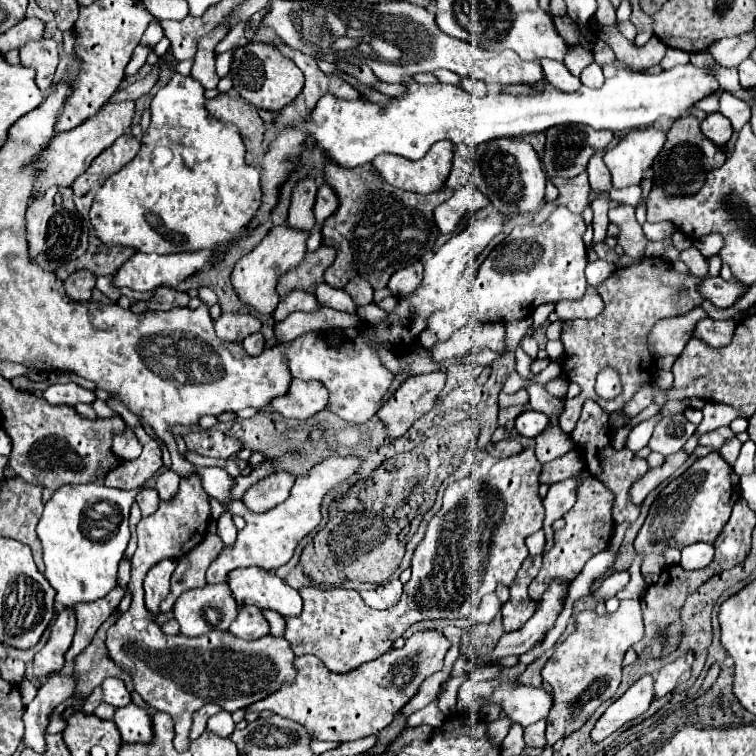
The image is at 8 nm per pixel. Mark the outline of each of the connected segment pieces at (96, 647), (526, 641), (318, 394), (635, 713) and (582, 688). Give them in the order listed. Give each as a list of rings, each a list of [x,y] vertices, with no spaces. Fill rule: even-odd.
[[[114,613],[96,633],[94,641],[88,645],[86,651],[82,651],[76,657],[76,665],[74,665],[74,673],[78,675],[80,683],[76,689],[76,695],[86,697],[94,687],[102,685],[102,681],[106,677],[122,677],[126,681],[126,687],[130,692],[134,691],[132,685],[132,677],[130,673],[126,673],[126,669],[122,669],[120,665],[114,665],[114,661],[108,657],[108,649],[106,649],[106,629],[118,619],[118,615]]]
[[[554,579],[550,583],[550,587],[546,589],[546,593],[542,595],[542,599],[538,601],[536,611],[526,621],[526,625],[522,625],[516,631],[506,633],[486,659],[502,659],[508,655],[522,655],[522,653],[530,651],[532,647],[536,647],[538,643],[542,643],[542,639],[554,627],[554,623],[562,611],[564,597],[568,593],[568,585],[570,583],[564,579]]]
[[[292,379],[286,395],[276,397],[270,407],[284,417],[308,419],[328,405],[328,389],[320,381]]]
[[[650,673],[642,675],[618,701],[614,701],[604,715],[596,721],[592,729],[592,739],[602,741],[604,737],[612,735],[624,723],[640,717],[648,711],[650,703],[654,701],[654,677]]]
[[[622,601],[618,611],[598,615],[596,611],[580,611],[576,615],[576,629],[542,667],[542,679],[550,683],[554,705],[548,713],[546,741],[554,745],[558,739],[578,731],[588,717],[610,697],[614,697],[622,679],[624,653],[642,639],[642,611],[640,601]]]

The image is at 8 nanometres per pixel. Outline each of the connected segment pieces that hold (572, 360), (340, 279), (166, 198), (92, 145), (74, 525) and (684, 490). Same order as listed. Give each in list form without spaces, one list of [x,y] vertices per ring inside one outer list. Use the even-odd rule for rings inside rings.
[[[650,257],[640,263],[634,263],[630,267],[618,267],[600,287],[598,293],[604,301],[604,311],[590,321],[564,321],[562,327],[562,343],[566,353],[564,373],[568,381],[574,381],[580,385],[580,395],[574,399],[566,399],[564,409],[560,413],[560,427],[564,433],[572,433],[582,403],[586,399],[594,399],[598,405],[602,405],[608,413],[614,413],[620,409],[636,391],[638,385],[646,381],[656,379],[656,361],[650,359],[650,353],[646,353],[646,333],[652,329],[652,325],[658,319],[672,317],[672,315],[685,315],[692,309],[701,305],[704,298],[698,293],[698,285],[702,278],[694,275],[680,275],[672,269],[670,263]],[[612,367],[618,371],[622,381],[622,393],[610,401],[602,399],[594,391],[596,377],[600,369]]]
[[[324,157],[324,181],[336,191],[340,201],[332,217],[326,219],[322,235],[322,243],[336,249],[336,261],[326,269],[324,277],[334,289],[342,289],[356,275],[364,277],[372,289],[384,289],[392,273],[420,261],[424,253],[434,249],[438,237],[434,209],[454,195],[446,187],[432,195],[396,189],[384,181],[372,163],[346,169],[328,157]]]
[[[176,73],[156,93],[150,105],[152,121],[148,131],[144,133],[140,155],[134,157],[118,173],[114,173],[104,183],[104,187],[98,189],[90,209],[94,231],[106,245],[118,243],[158,255],[216,249],[218,245],[226,245],[240,237],[248,223],[254,219],[256,211],[262,205],[260,171],[258,167],[246,163],[244,143],[240,139],[238,127],[212,117],[204,109],[204,103],[204,85],[192,75],[184,77]]]
[[[134,101],[108,103],[94,117],[86,119],[82,125],[78,125],[70,131],[58,133],[54,137],[54,143],[40,157],[40,163],[46,163],[46,167],[44,167],[46,171],[44,171],[44,175],[36,175],[34,189],[44,191],[50,185],[58,185],[58,187],[72,185],[74,179],[88,169],[88,165],[92,163],[94,157],[98,157],[104,149],[108,149],[120,135],[124,135],[130,129],[132,119],[134,119],[134,111],[136,111]]]
[[[88,483],[64,485],[46,503],[38,521],[38,537],[44,547],[44,575],[56,589],[56,603],[72,607],[80,601],[96,601],[116,587],[118,563],[130,541],[128,525],[134,497],[136,491]]]
[[[710,453],[702,459],[696,459],[688,471],[684,471],[680,477],[676,477],[672,483],[668,483],[654,505],[650,507],[650,513],[634,541],[636,551],[644,551],[650,555],[644,555],[642,561],[642,575],[650,573],[662,573],[664,559],[656,555],[664,545],[672,547],[686,547],[698,541],[714,543],[714,539],[720,535],[722,527],[728,523],[734,503],[742,497],[738,489],[738,475],[734,469],[722,459],[720,453]]]

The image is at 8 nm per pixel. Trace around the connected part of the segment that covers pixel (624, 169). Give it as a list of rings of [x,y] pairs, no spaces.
[[[644,127],[630,131],[618,147],[604,155],[604,163],[612,173],[612,187],[624,189],[638,185],[644,173],[652,167],[654,157],[660,153],[666,141],[664,131],[656,127]]]

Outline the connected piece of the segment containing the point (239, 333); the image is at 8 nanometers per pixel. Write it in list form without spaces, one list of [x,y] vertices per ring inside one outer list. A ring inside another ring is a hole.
[[[222,313],[214,323],[220,339],[226,341],[244,341],[250,333],[258,333],[262,323],[250,313]]]

